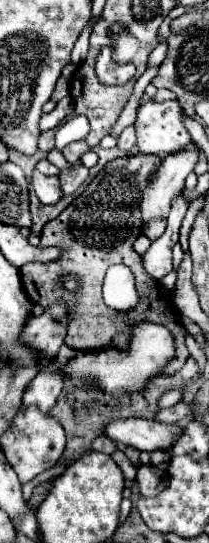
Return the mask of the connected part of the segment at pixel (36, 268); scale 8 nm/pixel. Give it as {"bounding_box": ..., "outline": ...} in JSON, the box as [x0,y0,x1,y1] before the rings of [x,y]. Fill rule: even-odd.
{"bounding_box":[19,155,189,376],"outline":[[[125,155],[109,161],[97,177],[89,183],[89,187],[77,197],[65,211],[49,221],[43,227],[39,247],[61,247],[61,259],[53,263],[29,263],[19,269],[23,287],[33,303],[41,303],[49,307],[51,303],[65,299],[70,309],[71,322],[67,330],[65,343],[71,349],[87,351],[113,345],[125,349],[129,339],[129,325],[139,323],[141,319],[149,319],[155,323],[163,323],[173,331],[177,343],[177,355],[171,365],[163,370],[165,376],[172,376],[185,365],[189,359],[185,347],[185,335],[189,333],[187,327],[177,319],[177,311],[173,307],[173,293],[165,291],[159,283],[153,283],[149,275],[145,275],[145,267],[141,263],[141,255],[133,249],[135,239],[141,235],[141,211],[137,211],[137,203],[141,203],[141,191],[149,185],[149,179],[161,165],[159,155]],[[125,263],[135,273],[137,291],[143,297],[141,303],[128,313],[111,311],[101,299],[101,285],[109,265]],[[65,275],[77,275],[79,289],[69,293],[63,287]],[[39,293],[39,297],[37,297]]]}

